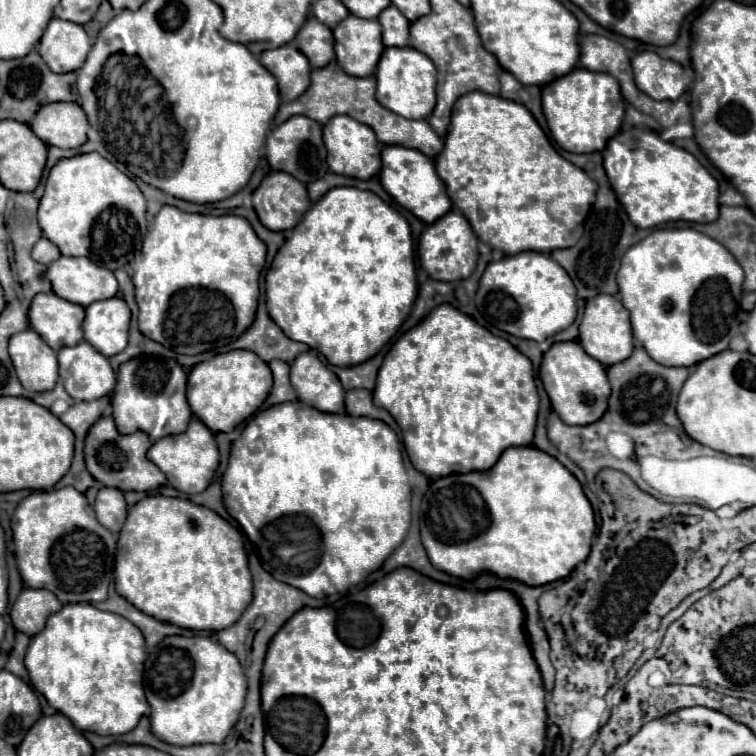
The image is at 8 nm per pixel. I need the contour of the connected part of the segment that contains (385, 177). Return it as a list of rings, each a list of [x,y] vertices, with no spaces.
[[[387,145],[381,153],[383,167],[381,167],[381,185],[383,189],[405,209],[409,209],[415,217],[425,223],[437,221],[441,215],[451,211],[451,199],[441,183],[435,163],[417,149],[401,147],[401,145]]]

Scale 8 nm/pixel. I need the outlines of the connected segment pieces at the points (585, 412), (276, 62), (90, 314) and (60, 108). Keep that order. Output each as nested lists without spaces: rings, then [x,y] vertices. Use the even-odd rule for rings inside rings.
[[[563,341],[551,345],[551,349],[543,355],[543,363],[539,369],[543,387],[551,399],[553,411],[569,425],[589,425],[603,417],[607,411],[607,401],[611,395],[611,387],[605,375],[605,367],[589,357],[577,341]]]
[[[291,45],[269,49],[261,53],[261,63],[273,73],[279,83],[279,95],[283,101],[295,101],[309,87],[311,65],[301,51]]]
[[[121,297],[91,303],[85,309],[83,321],[85,341],[97,347],[105,357],[117,355],[127,347],[129,319],[131,311]]]
[[[47,103],[29,125],[45,145],[75,149],[87,141],[89,121],[77,103]]]

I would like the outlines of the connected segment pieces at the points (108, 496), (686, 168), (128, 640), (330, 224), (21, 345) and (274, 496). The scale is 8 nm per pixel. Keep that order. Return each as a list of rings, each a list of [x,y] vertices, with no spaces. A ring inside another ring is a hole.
[[[111,487],[99,489],[97,499],[95,499],[95,513],[97,513],[97,521],[117,535],[127,515],[127,503],[125,503],[123,493]]]
[[[631,127],[617,133],[603,153],[603,167],[635,227],[647,229],[667,221],[711,223],[719,217],[719,185],[685,149],[663,141],[657,133]]]
[[[69,603],[61,611],[47,619],[47,625],[37,633],[27,649],[25,667],[31,685],[45,695],[51,707],[71,719],[81,731],[93,731],[97,735],[123,735],[135,729],[139,719],[149,711],[149,703],[143,691],[143,663],[147,659],[145,639],[133,623],[125,617],[109,611],[101,611],[89,603]]]
[[[333,187],[297,223],[277,251],[265,277],[267,311],[293,341],[307,343],[331,365],[351,367],[369,361],[397,333],[417,295],[413,239],[407,219],[373,191]]]
[[[25,329],[11,337],[9,355],[27,391],[49,391],[55,387],[59,377],[57,353],[33,329]]]
[[[291,401],[291,403],[279,403],[279,405],[273,405],[265,411],[259,411],[249,423],[247,427],[243,429],[241,437],[233,443],[231,447],[231,457],[229,457],[229,467],[225,471],[225,475],[221,478],[221,488],[223,493],[223,502],[228,509],[230,515],[238,522],[240,528],[251,542],[258,541],[261,537],[262,528],[283,517],[283,515],[295,515],[295,513],[303,513],[307,515],[315,527],[319,529],[319,549],[317,549],[317,555],[315,557],[303,557],[299,559],[301,565],[267,565],[271,567],[271,573],[275,579],[283,581],[283,583],[289,583],[301,591],[305,591],[307,595],[311,597],[327,597],[327,595],[335,595],[335,593],[343,593],[347,591],[349,587],[357,585],[359,581],[363,581],[371,571],[379,569],[383,565],[383,561],[401,545],[401,541],[405,539],[407,535],[407,529],[409,529],[411,523],[411,485],[409,485],[409,477],[405,473],[405,467],[403,467],[403,457],[401,457],[401,451],[399,451],[399,441],[397,441],[397,435],[389,429],[389,425],[385,425],[383,421],[375,421],[375,419],[369,419],[369,417],[351,417],[347,413],[343,415],[333,415],[333,413],[321,413],[301,401]]]

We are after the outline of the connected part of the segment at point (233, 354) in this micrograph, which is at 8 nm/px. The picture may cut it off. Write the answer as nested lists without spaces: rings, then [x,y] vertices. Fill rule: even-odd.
[[[237,349],[221,353],[195,365],[189,373],[187,401],[193,413],[215,433],[233,431],[239,423],[251,417],[267,399],[273,385],[269,365],[253,351]]]

